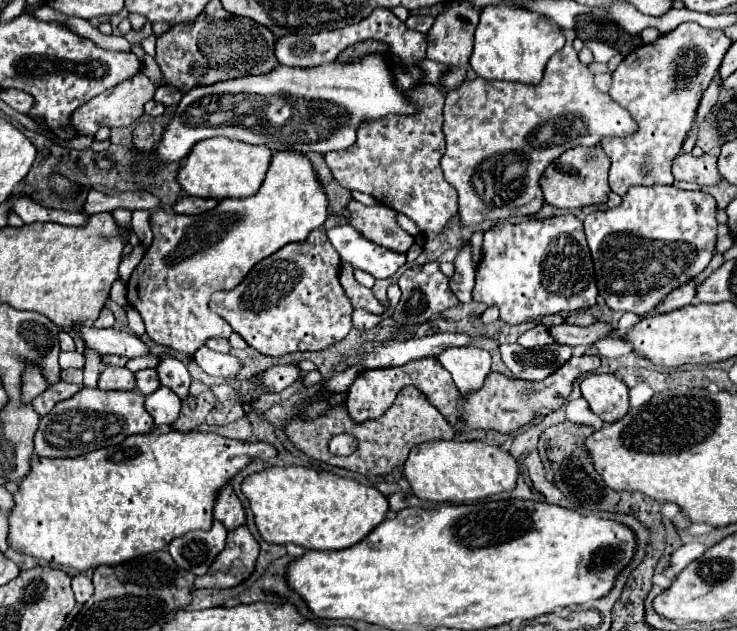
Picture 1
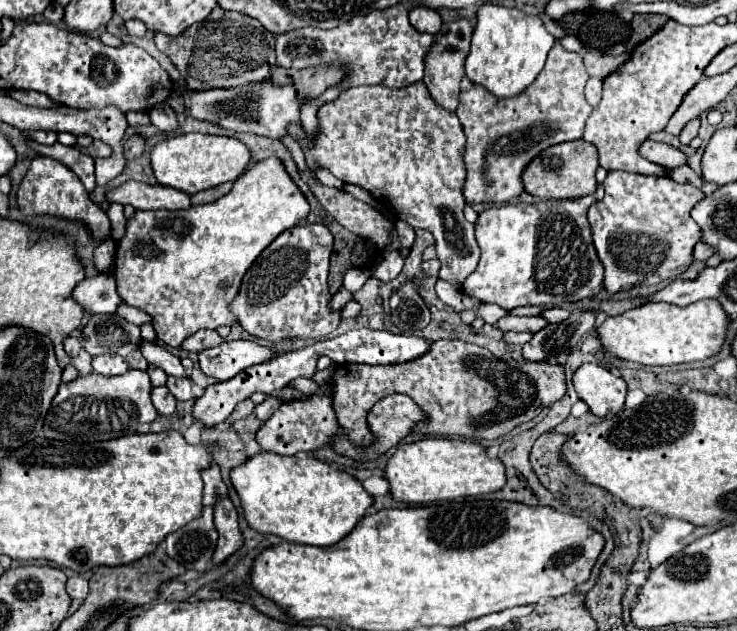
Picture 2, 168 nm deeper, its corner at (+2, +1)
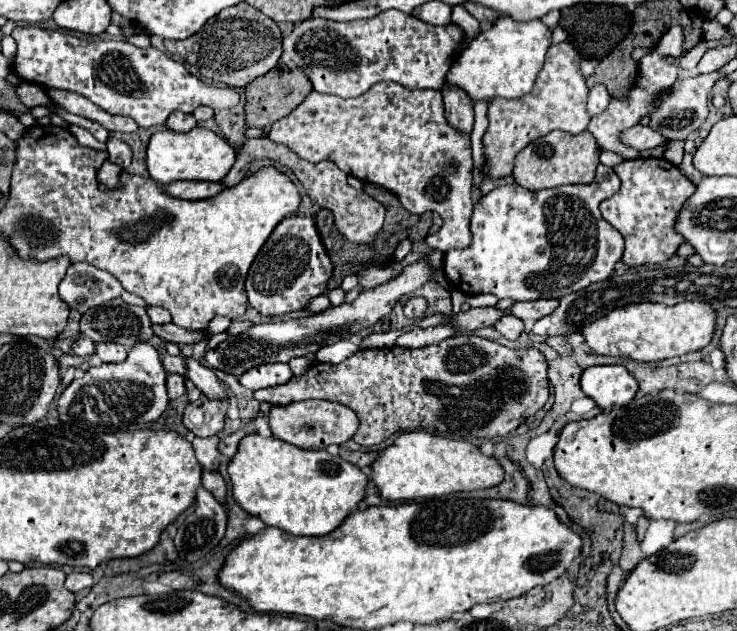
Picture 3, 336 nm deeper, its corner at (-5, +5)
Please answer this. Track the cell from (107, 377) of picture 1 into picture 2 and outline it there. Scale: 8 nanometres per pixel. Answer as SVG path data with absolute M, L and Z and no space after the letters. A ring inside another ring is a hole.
M96 355L92 357L92 367L100 375L122 375L128 371L128 363L120 355Z

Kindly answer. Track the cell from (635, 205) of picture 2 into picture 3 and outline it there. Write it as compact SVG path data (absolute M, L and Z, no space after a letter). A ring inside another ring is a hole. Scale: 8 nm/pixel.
M641 157L633 161L621 161L615 167L615 173L621 179L621 189L613 197L605 199L599 209L605 221L611 223L625 239L623 263L631 269L669 261L677 255L679 245L685 243L685 237L675 231L675 223L685 199L689 199L697 187L665 159Z

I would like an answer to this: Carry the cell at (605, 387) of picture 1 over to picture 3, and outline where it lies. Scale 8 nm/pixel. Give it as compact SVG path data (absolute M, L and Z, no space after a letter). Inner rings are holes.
M623 365L589 367L581 375L581 389L605 411L627 405L637 393L637 381Z

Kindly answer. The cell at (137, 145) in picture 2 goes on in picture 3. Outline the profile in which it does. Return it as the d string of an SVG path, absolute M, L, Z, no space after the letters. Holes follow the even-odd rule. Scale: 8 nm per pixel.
M109 139L107 141L107 151L109 151L109 159L115 163L115 165L119 165L119 167L123 167L123 169L127 169L129 165L131 165L131 159L133 159L133 151L131 151L131 147L125 143L125 141L121 141L121 139Z

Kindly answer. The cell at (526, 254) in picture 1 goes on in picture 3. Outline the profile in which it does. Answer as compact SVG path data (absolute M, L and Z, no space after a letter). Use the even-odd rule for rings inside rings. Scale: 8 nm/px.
M599 165L597 167L597 177L591 185L563 185L563 187L557 187L557 189L541 189L541 191L527 191L519 185L503 185L503 187L497 187L493 189L489 195L481 197L477 203L475 203L475 209L473 209L473 219L471 219L471 231L473 231L473 243L469 249L465 251L447 251L445 253L445 265L443 265L443 271L447 275L447 279L453 283L455 289L459 289L461 293L465 295L471 295L471 289L473 293L491 293L495 295L497 299L505 299L505 297L511 297L513 301L535 301L535 299L561 299L569 293L575 293L579 289L585 289L593 283L601 283L601 281L607 281L615 263L621 259L623 255L623 241L621 241L621 235L601 217L601 211L599 211L599 203L605 201L607 197L615 195L619 191L619 179L615 175L615 171L611 167L605 167L605 165Z

